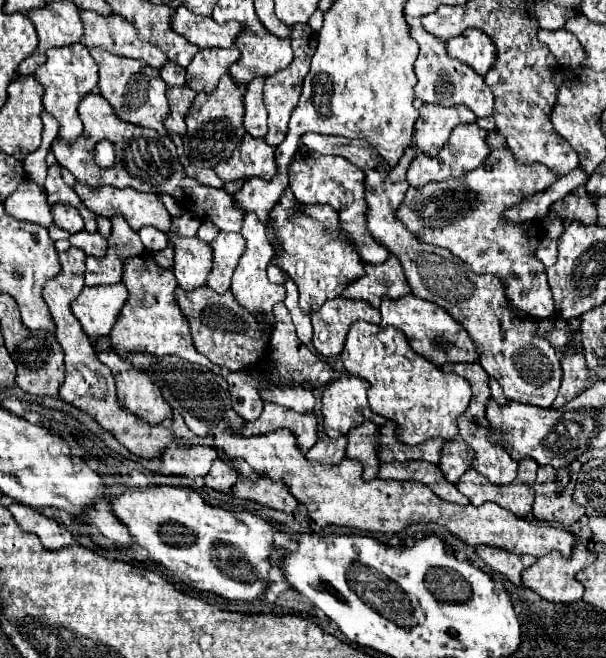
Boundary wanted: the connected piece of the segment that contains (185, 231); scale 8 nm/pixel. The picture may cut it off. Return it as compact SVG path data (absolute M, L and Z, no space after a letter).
M185 212L181 216L183 217L172 217L172 230L174 230L174 232L176 232L177 234L180 234L180 236L195 236L198 228L201 225L201 220L198 220L197 218L194 219L194 215L190 212Z

